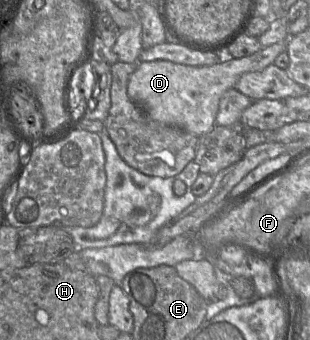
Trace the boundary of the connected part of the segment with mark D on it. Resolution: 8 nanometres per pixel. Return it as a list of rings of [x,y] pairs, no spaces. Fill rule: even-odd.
[[[281,41],[242,58],[224,56],[222,62],[210,66],[189,66],[168,60],[142,62],[129,78],[127,93],[154,121],[201,137],[216,125],[222,95],[234,88],[243,74],[265,69],[284,51],[287,51],[287,42]]]

